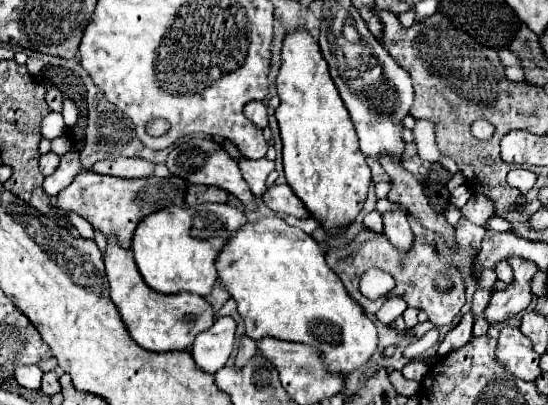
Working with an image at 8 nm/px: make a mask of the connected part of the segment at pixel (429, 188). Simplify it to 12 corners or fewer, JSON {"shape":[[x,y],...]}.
{"shape":[[437,162],[423,178],[425,196],[435,212],[449,204],[451,172]]}

